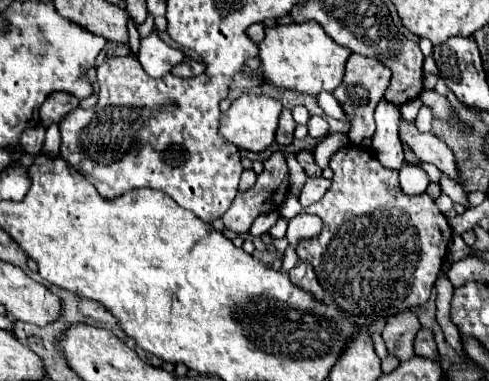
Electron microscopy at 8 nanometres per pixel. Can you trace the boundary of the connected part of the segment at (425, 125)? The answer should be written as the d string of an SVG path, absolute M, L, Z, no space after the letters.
M425 105L419 109L419 117L417 117L417 127L421 131L429 131L431 129L431 121L433 121L433 113L431 109L427 109Z

